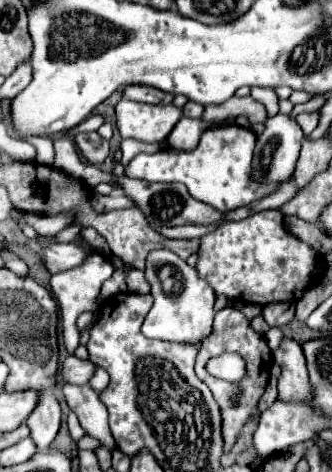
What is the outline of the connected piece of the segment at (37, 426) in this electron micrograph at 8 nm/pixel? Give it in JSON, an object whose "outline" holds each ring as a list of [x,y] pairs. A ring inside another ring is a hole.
{"outline":[[[41,391],[43,401],[39,401],[39,409],[31,413],[27,419],[27,427],[31,429],[31,439],[35,441],[37,449],[45,453],[53,443],[59,425],[61,425],[61,407],[51,391]]]}

